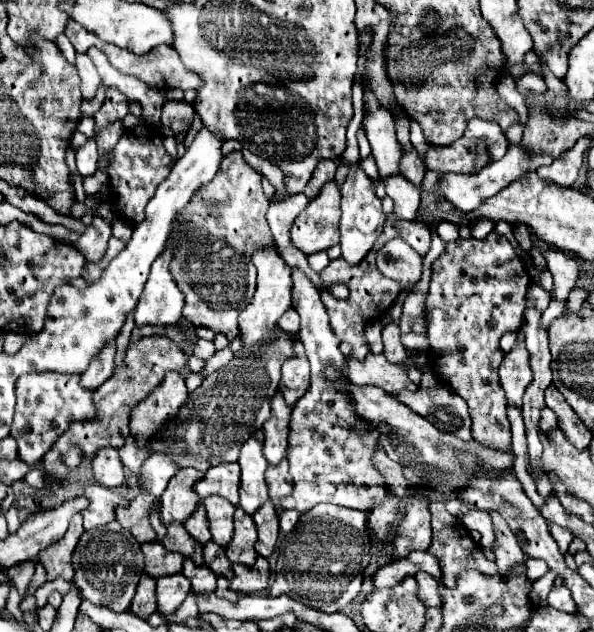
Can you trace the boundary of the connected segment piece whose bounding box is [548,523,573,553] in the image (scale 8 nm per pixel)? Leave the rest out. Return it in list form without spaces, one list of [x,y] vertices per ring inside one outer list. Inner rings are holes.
[[[553,523],[548,524],[548,527],[551,535],[557,539],[557,545],[559,545],[561,553],[565,553],[567,547],[569,547],[569,543],[573,541],[573,533],[569,533],[569,529],[560,527]]]

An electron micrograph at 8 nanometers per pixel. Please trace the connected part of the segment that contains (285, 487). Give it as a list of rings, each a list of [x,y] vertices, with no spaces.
[[[287,459],[281,461],[277,467],[267,469],[267,485],[269,485],[269,497],[275,505],[277,515],[279,515],[283,511],[279,501],[293,493],[293,481],[291,481],[291,475],[289,475],[289,469],[287,469]]]

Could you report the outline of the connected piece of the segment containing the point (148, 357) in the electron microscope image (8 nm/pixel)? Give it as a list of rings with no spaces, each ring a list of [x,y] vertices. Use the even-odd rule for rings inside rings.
[[[163,335],[141,337],[137,341],[129,339],[123,363],[119,367],[115,367],[111,377],[95,391],[95,405],[99,405],[99,415],[101,415],[99,421],[89,421],[89,423],[87,421],[75,421],[55,441],[55,445],[43,455],[41,463],[43,463],[43,469],[47,473],[47,481],[45,481],[45,487],[41,489],[41,497],[53,495],[55,483],[61,483],[61,485],[69,483],[71,467],[67,467],[67,463],[65,463],[65,453],[71,447],[79,447],[81,455],[87,457],[87,459],[93,459],[99,449],[123,447],[125,439],[127,439],[127,433],[123,429],[127,429],[127,425],[129,425],[129,411],[141,399],[145,399],[157,385],[161,385],[161,381],[165,379],[165,371],[181,373],[185,365],[187,365],[187,355]],[[123,409],[127,409],[127,411],[123,411]]]

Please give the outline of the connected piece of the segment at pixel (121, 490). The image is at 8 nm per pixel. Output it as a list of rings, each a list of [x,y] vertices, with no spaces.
[[[127,481],[115,489],[103,487],[99,483],[91,483],[91,485],[85,485],[83,495],[89,499],[89,507],[81,511],[83,527],[95,529],[115,519],[115,507],[117,505],[127,507],[129,501],[133,501],[139,495],[139,487],[133,481]]]

